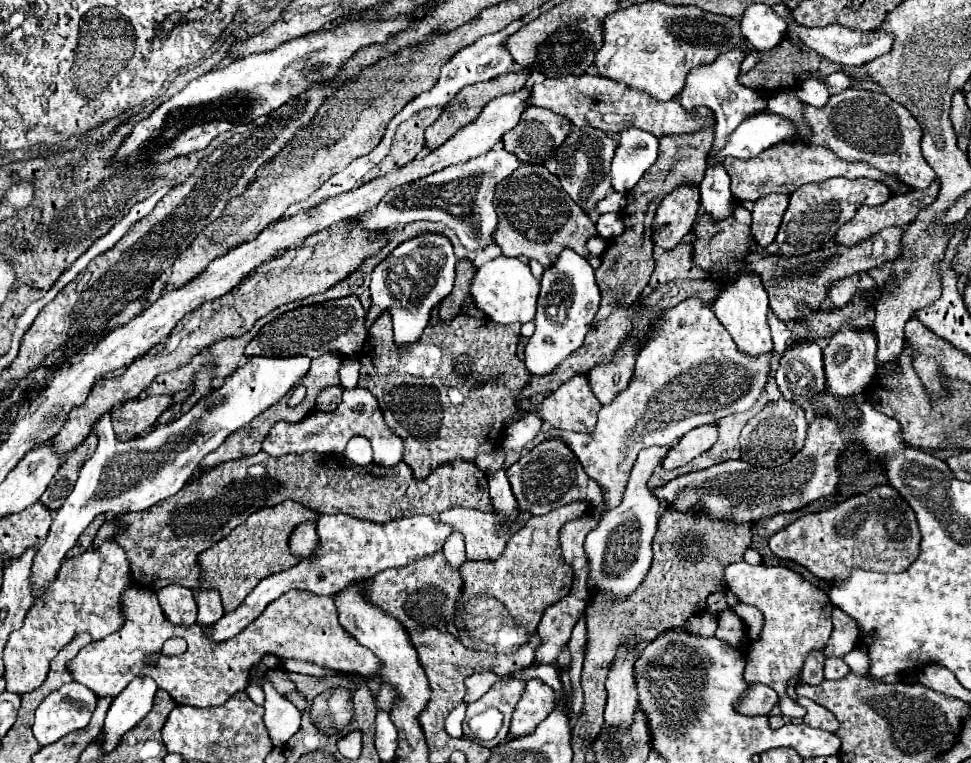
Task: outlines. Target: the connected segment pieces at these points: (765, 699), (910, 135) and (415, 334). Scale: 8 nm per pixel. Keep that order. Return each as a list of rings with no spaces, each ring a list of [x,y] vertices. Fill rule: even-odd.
[[[748,685],[746,693],[736,701],[736,711],[748,717],[770,715],[776,703],[778,695],[774,689],[768,689],[768,685]]]
[[[848,87],[838,95],[830,95],[828,105],[822,109],[804,105],[804,117],[814,129],[810,139],[802,139],[804,143],[828,147],[844,161],[864,161],[884,173],[896,173],[914,189],[926,189],[936,179],[934,171],[922,157],[920,125],[888,95]]]
[[[420,235],[420,241],[416,241],[416,257],[424,261],[424,273],[408,273],[408,277],[412,277],[412,297],[404,297],[404,293],[396,293],[396,289],[388,289],[388,285],[384,285],[384,273],[388,273],[388,261],[382,261],[374,269],[370,283],[372,307],[368,309],[368,323],[372,325],[382,313],[390,313],[394,329],[394,345],[398,349],[404,349],[404,345],[410,345],[412,341],[420,339],[420,333],[430,323],[432,311],[452,291],[454,285],[456,257],[450,241],[444,235]]]

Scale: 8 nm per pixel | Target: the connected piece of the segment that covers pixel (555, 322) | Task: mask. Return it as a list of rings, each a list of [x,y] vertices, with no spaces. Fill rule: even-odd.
[[[564,249],[550,269],[542,275],[542,289],[536,309],[536,331],[526,345],[526,369],[532,375],[552,373],[572,351],[576,351],[592,327],[594,315],[600,305],[600,289],[594,279],[594,269],[578,253]]]

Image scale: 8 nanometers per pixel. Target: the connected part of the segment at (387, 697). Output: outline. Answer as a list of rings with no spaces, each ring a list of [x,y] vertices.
[[[381,683],[381,689],[378,697],[375,700],[377,711],[382,709],[386,712],[390,712],[392,705],[396,702],[397,693],[392,689],[391,685]]]

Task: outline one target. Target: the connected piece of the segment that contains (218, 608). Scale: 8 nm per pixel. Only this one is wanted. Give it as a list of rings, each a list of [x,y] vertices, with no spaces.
[[[214,589],[198,591],[196,603],[198,603],[198,623],[200,625],[214,625],[224,615],[220,593],[216,593]]]

